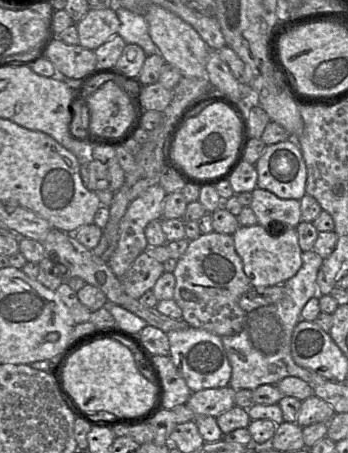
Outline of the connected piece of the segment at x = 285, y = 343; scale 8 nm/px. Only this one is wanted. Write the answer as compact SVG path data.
M313 250L302 251L301 258L298 272L282 284L284 296L280 301L248 312L238 334L221 337L232 369L229 386L235 391L253 391L260 385L276 385L286 377L300 378L313 387L323 381L319 374L297 365L291 355L292 333L301 320L302 309L312 297L320 296L316 279L323 259Z

